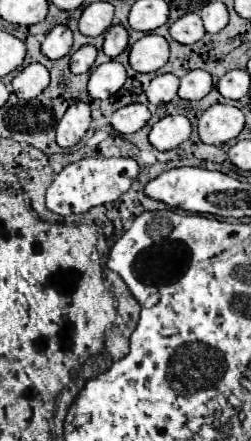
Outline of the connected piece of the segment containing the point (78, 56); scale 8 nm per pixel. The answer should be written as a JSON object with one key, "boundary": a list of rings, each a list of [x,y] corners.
{"boundary":[[[83,45],[71,55],[71,71],[73,73],[85,73],[91,69],[93,61],[97,57],[97,49],[93,45]]]}

